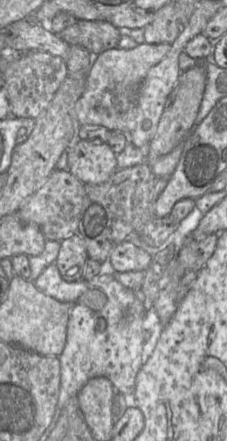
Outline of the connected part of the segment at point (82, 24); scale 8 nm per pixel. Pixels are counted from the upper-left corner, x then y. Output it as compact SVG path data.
M77 20L62 30L58 36L71 45L85 48L91 55L116 48L122 31L105 20Z

